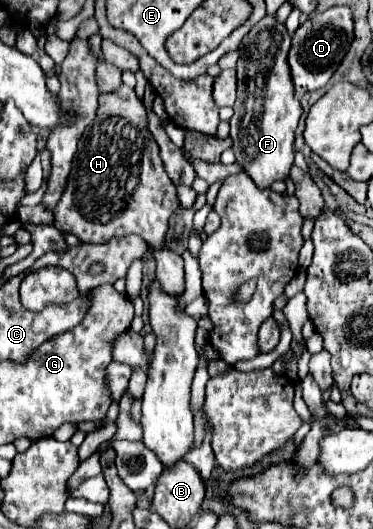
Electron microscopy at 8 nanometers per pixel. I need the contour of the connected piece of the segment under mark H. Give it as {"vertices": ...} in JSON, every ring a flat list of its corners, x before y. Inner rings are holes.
{"vertices":[[122,84,114,94,102,94,98,118,92,126,86,126,78,142,64,194,54,210,54,226,60,232,78,236,82,242,94,244,104,244,114,236,138,234,152,248,158,264,156,280,166,292,182,294,184,262,178,252,166,246,168,218,178,206,176,186,158,156,158,144,152,140,146,110,136,92]]}

